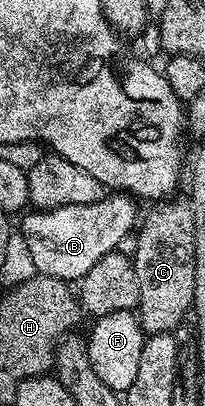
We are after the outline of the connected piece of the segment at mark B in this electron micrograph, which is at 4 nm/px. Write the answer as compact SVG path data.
M108 193L93 203L32 209L19 216L18 235L24 238L24 247L39 274L79 281L106 253L116 250L122 237L133 234L138 223L136 206L137 200L127 193Z

